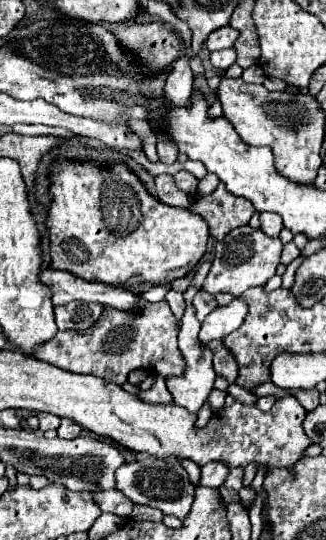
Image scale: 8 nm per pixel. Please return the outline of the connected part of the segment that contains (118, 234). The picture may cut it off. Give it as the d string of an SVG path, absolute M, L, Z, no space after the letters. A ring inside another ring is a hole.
M57 157L49 165L49 183L51 205L47 209L45 225L49 231L49 255L53 269L63 269L85 281L115 287L129 287L137 283L165 285L189 273L205 255L209 239L205 219L193 211L163 205L145 189L141 179L125 163L111 163L109 167L103 167L97 161Z

